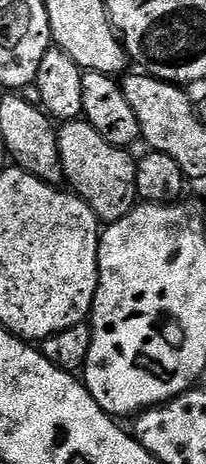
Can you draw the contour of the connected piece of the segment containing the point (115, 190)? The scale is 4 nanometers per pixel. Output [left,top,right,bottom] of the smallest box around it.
[55,121,134,221]

